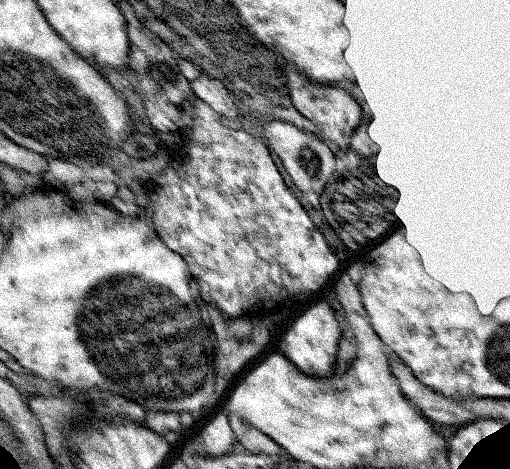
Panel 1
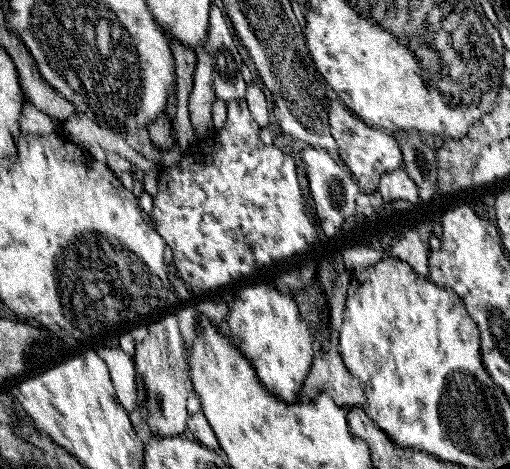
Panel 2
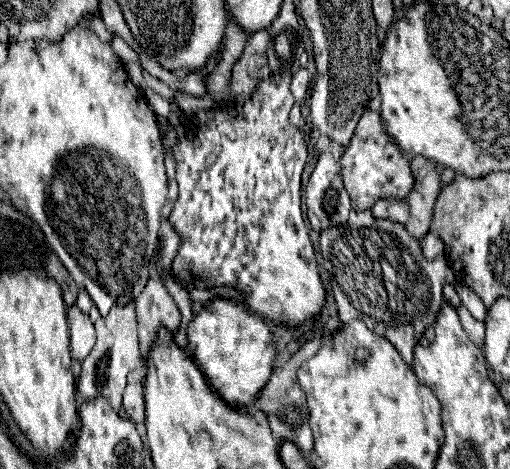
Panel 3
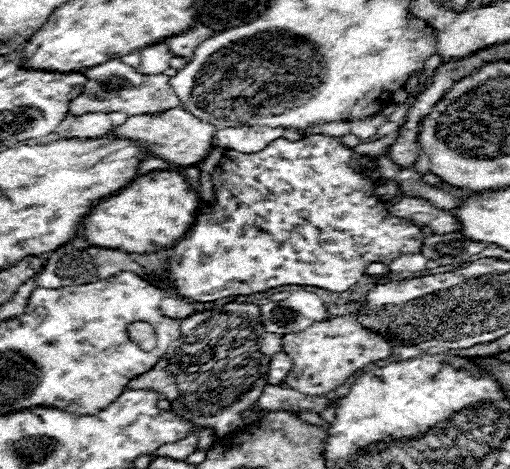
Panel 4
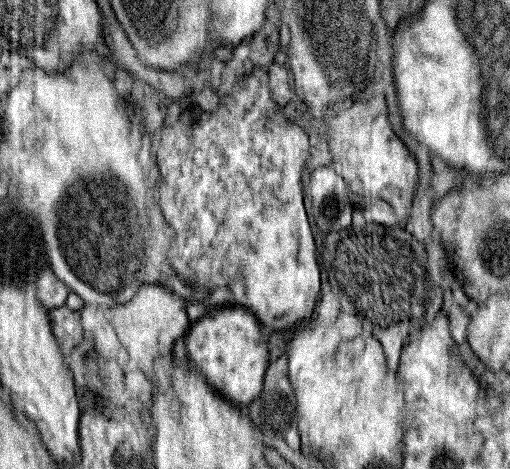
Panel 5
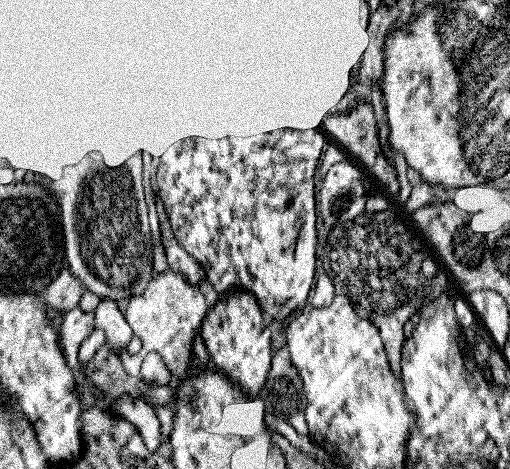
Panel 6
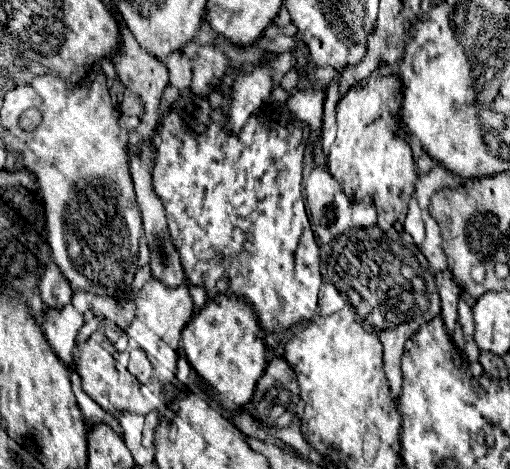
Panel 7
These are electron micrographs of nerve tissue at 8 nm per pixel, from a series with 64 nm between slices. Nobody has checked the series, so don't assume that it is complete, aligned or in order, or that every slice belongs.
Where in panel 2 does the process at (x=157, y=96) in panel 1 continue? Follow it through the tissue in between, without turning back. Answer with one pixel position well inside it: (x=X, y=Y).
(x=201, y=103)

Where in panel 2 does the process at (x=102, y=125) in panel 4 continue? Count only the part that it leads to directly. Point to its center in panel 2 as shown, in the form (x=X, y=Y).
(x=201, y=430)

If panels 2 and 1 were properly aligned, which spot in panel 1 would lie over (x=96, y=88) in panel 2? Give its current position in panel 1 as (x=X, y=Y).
(x=59, y=134)

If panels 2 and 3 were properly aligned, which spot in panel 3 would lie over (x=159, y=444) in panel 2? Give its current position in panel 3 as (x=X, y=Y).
(x=91, y=409)

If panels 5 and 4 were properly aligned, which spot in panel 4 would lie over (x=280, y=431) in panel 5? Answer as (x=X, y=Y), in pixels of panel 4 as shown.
(x=59, y=268)

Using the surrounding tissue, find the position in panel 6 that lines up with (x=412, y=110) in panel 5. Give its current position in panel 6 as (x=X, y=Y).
(x=395, y=128)

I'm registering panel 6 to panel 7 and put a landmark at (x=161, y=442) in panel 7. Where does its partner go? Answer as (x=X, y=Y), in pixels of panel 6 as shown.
(x=181, y=436)

